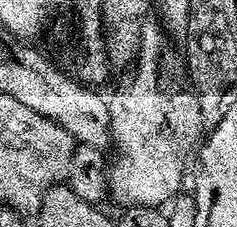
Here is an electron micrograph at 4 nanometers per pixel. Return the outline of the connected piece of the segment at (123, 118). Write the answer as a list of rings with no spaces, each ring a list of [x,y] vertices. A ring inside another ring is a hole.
[[[146,23],[141,28],[141,45],[137,49],[137,60],[131,66],[133,74],[107,97],[111,115],[109,136],[115,149],[117,145],[121,152],[108,166],[107,193],[120,207],[161,207],[171,202],[183,189],[185,156],[203,137],[196,93],[189,87],[169,89],[164,61],[166,30],[157,25]]]

